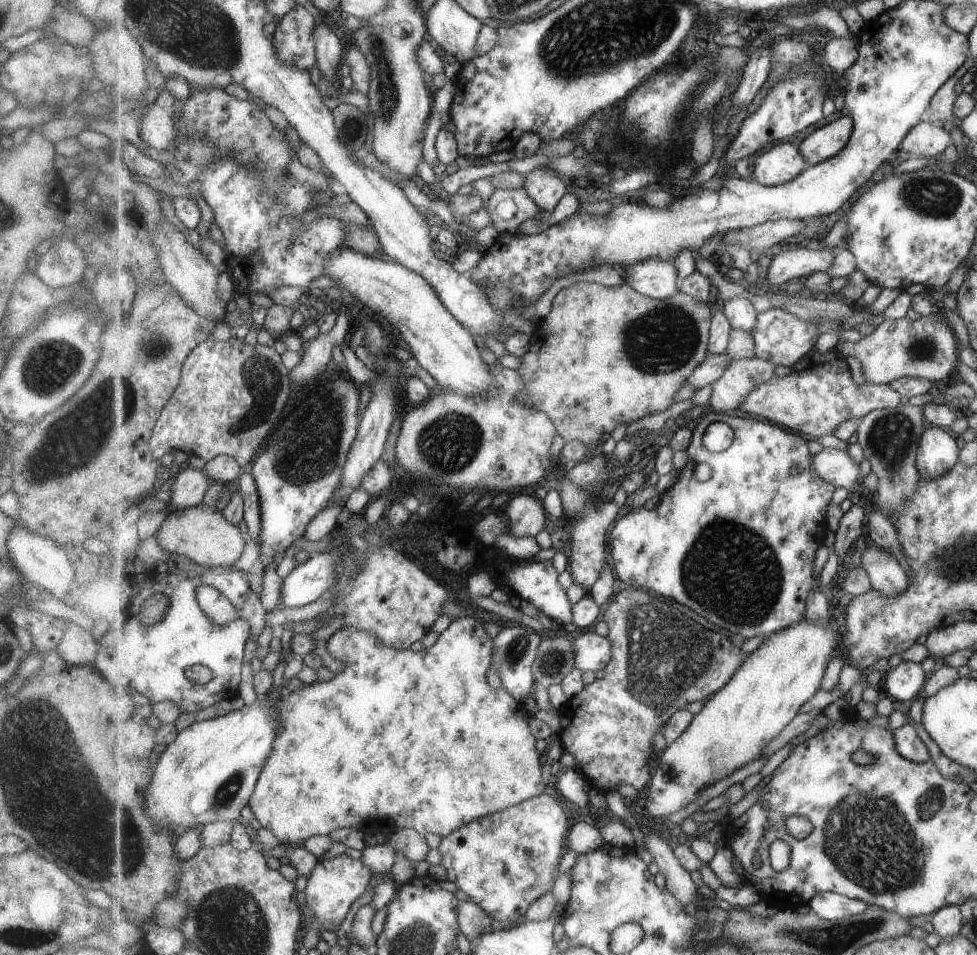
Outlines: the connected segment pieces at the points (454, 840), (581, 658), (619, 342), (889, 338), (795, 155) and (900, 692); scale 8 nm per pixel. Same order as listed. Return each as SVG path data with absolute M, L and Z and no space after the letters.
M545 792L517 806L473 821L443 837L439 848L442 855L439 872L443 878L454 882L495 920L509 920L511 924L517 924L523 919L530 904L553 890L555 878L561 874L559 865L565 862L569 829L565 808L551 792Z
M593 629L574 640L576 667L583 672L599 672L611 662L612 642L609 638L598 636Z
M577 281L568 287L561 289L553 299L549 314L541 320L541 324L535 327L533 332L533 346L521 356L521 366L519 372L523 375L526 389L518 395L518 401L524 405L538 408L551 415L558 427L558 434L561 435L566 442L578 440L586 447L599 448L599 445L613 432L617 426L621 424L629 424L635 420L641 420L649 414L657 414L665 412L667 408L673 406L675 394L683 388L688 382L688 378L693 371L708 357L708 345L710 342L710 330L712 327L713 312L709 310L709 306L700 302L697 298L689 296L685 293L677 293L669 298L657 300L645 295L639 294L632 286L626 282L618 288L605 287L599 283L586 281Z
M940 308L917 321L910 321L897 310L893 315L888 315L872 333L862 337L849 356L860 362L865 380L876 385L890 385L899 377L919 377L939 382L954 374L957 360L960 359L958 344Z
M791 142L777 143L756 160L754 180L768 187L776 187L795 180L809 167L799 147Z
M902 660L899 665L885 673L882 692L901 702L913 701L923 690L928 677L920 663Z

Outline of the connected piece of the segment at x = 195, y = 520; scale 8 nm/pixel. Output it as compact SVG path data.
M207 505L194 506L188 509L172 510L167 515L156 540L163 550L171 553L175 559L186 558L201 566L233 566L245 552L245 538L239 528L230 523L222 510Z

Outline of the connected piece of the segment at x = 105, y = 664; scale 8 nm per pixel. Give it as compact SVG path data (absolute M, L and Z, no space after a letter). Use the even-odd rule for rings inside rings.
M135 567L132 568L117 583L111 594L116 623L111 623L104 633L101 647L95 655L92 666L99 671L99 674L113 689L117 691L119 687L123 687L131 704L140 709L143 705L171 701L179 705L183 713L191 713L195 716L196 712L201 712L203 708L215 706L225 699L237 696L239 684L241 684L241 666L243 666L243 656L245 656L245 644L251 638L251 626L242 617L229 624L214 623L214 620L211 620L202 609L197 589L203 585L212 586L222 592L237 610L241 610L241 606L245 604L245 600L249 596L249 590L251 590L251 583L246 574L241 570L233 572L229 570L222 574L208 573L191 578L177 568L168 576L141 574ZM153 595L165 595L169 600L168 609L162 621L155 625L129 627L137 621L144 602ZM197 665L209 667L213 671L214 677L207 684L200 685L187 678L187 668Z

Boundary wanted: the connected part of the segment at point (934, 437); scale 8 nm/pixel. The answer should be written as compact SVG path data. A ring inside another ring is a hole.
M928 424L920 440L916 465L923 479L938 479L959 462L959 446L943 427Z

